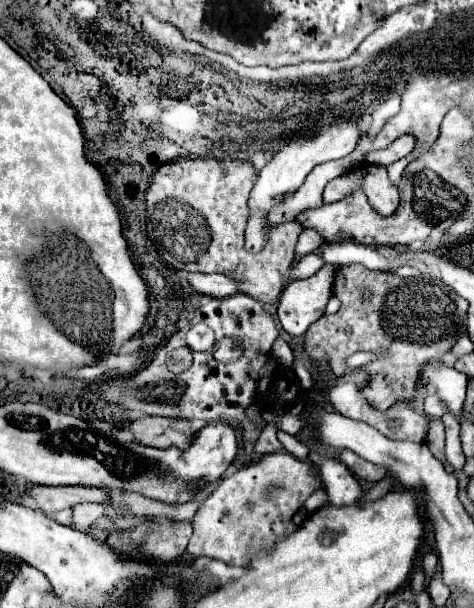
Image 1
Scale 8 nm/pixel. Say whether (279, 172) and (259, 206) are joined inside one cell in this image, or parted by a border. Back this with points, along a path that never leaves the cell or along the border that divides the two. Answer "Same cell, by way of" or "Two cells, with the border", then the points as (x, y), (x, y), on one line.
Same cell, by way of (267, 188)

